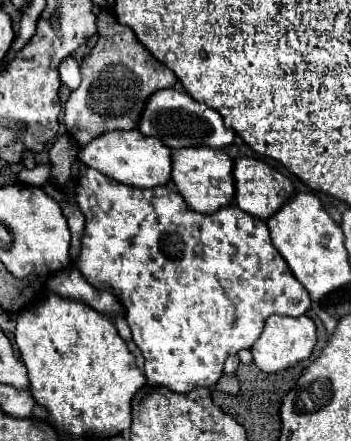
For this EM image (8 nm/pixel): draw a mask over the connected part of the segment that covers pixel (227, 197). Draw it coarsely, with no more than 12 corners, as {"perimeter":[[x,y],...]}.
{"perimeter":[[206,146],[172,152],[172,180],[190,208],[234,202],[234,162]]}

